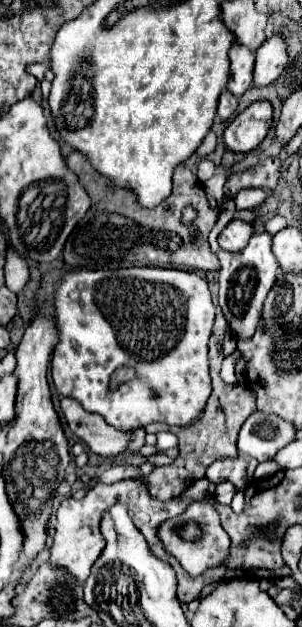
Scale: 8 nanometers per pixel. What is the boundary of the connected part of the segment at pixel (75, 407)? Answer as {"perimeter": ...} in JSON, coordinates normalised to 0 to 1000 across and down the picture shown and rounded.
{"perimeter":[[[202,633],[202,656],[255,700],[268,700],[268,707],[281,707],[321,726],[341,729],[401,726],[427,716],[440,703],[434,687],[368,681],[334,662],[281,656],[268,643],[235,633]]]}

